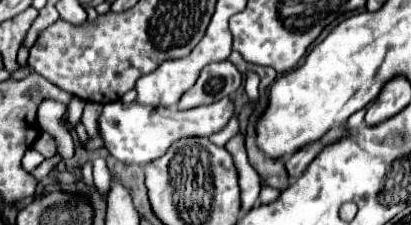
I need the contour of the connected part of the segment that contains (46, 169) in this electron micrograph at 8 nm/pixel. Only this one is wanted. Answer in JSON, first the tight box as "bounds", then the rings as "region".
{"bounds":[32,155,60,179],"region":[[[60,155],[54,157],[54,159],[46,159],[40,167],[36,167],[36,171],[32,171],[32,177],[36,177],[36,179],[44,179],[44,177],[46,177],[58,163],[60,163]]]}

